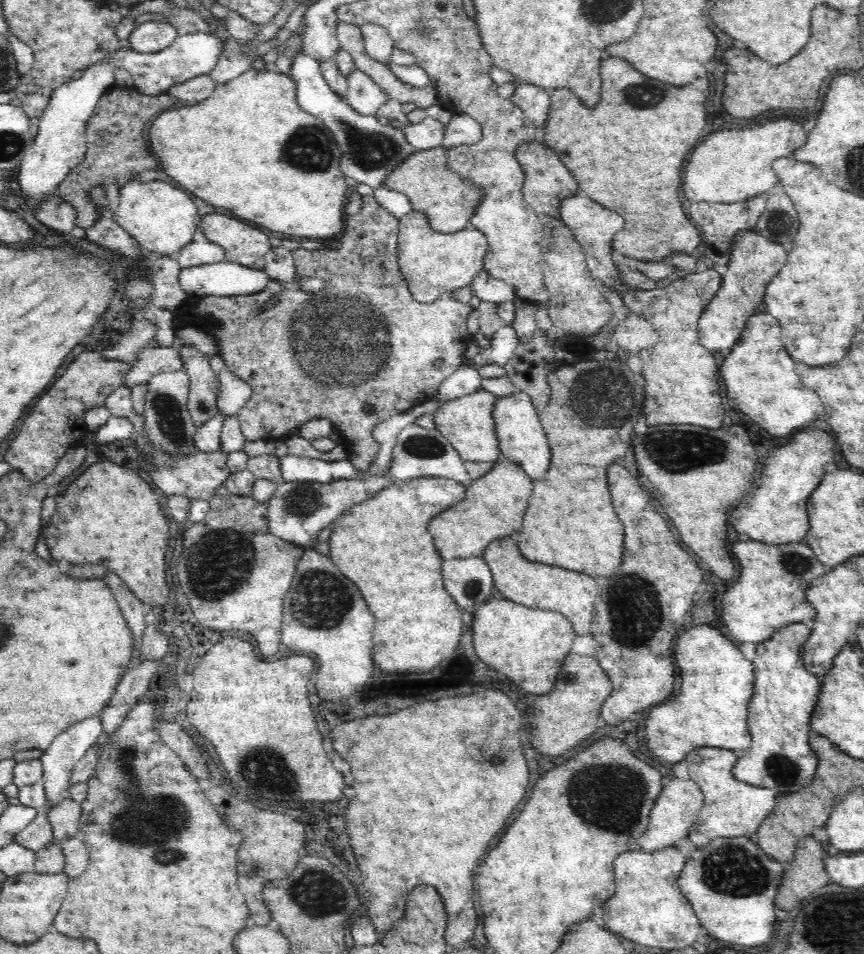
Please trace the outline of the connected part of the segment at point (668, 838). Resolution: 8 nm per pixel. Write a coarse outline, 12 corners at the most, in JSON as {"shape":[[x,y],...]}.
{"shape":[[692,779],[670,780],[638,838],[642,852],[689,836],[704,804]]}

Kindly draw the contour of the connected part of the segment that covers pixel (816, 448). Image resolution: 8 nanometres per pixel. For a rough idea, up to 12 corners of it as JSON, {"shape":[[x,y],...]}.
{"shape":[[794,434],[768,456],[732,526],[802,542],[834,438]]}

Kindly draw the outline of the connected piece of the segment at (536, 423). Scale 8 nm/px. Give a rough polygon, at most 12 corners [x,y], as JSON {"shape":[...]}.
{"shape":[[531,396],[496,401],[501,453],[532,480],[550,468],[550,444]]}

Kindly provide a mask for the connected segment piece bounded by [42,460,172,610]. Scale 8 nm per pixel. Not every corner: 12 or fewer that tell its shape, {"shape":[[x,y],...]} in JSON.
{"shape":[[98,460],[42,533],[168,602],[170,522],[134,469]]}

